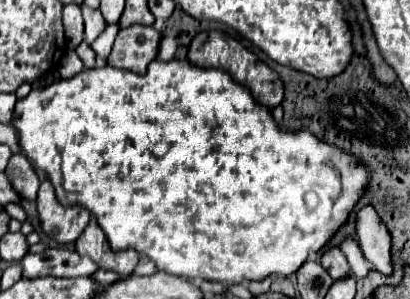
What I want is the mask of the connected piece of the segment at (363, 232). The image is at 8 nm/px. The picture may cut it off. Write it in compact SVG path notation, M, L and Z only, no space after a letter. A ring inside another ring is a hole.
M371 205L357 215L357 237L365 259L383 275L391 275L391 235Z

